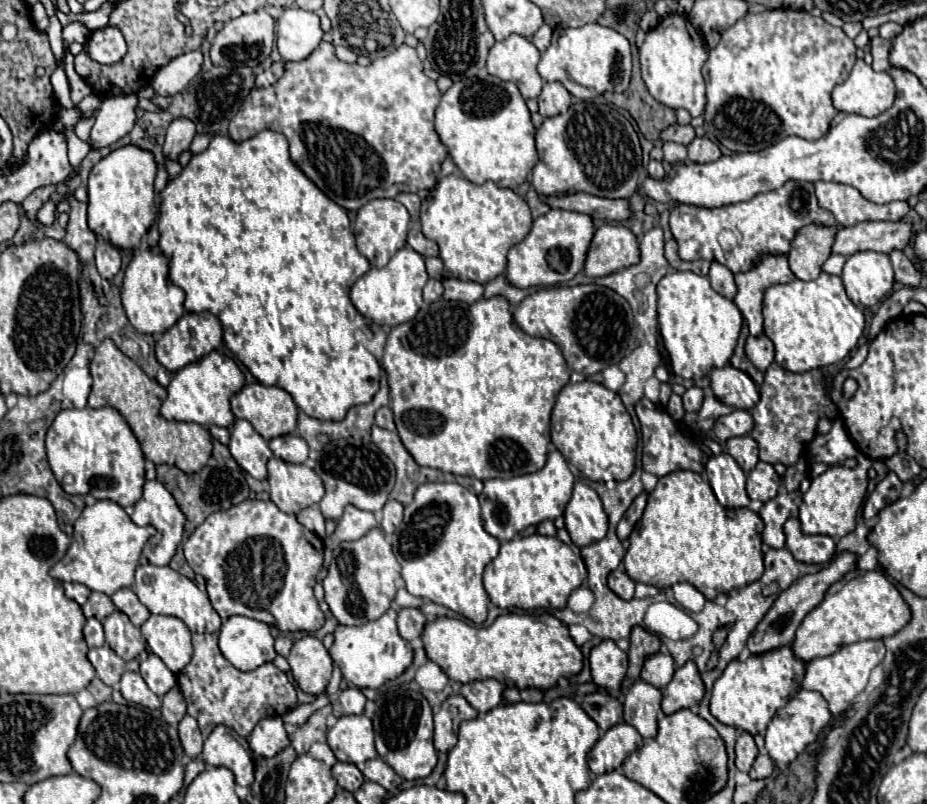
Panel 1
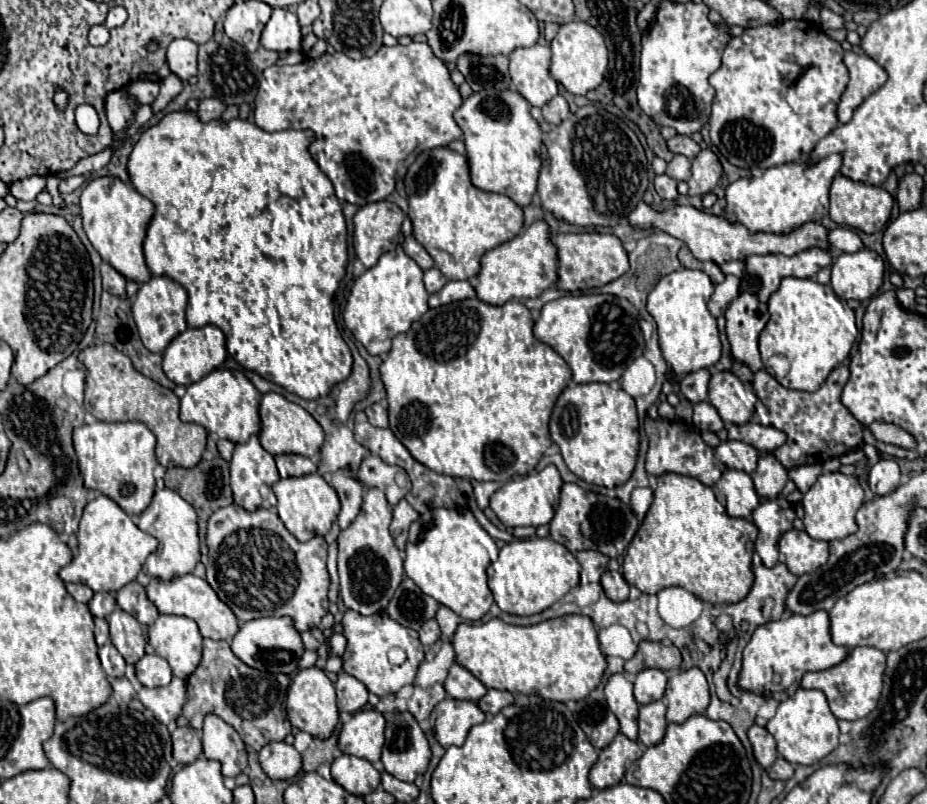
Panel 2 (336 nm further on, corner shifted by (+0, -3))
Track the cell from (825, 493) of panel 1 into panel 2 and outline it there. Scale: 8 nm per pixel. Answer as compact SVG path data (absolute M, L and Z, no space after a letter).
M821 473L815 485L803 495L803 509L805 509L805 531L811 535L811 539L821 541L833 541L833 539L845 539L857 531L855 513L863 505L863 489L853 475L845 473Z

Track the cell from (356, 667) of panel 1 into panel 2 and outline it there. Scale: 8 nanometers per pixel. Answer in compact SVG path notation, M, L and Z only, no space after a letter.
M345 611L341 623L343 635L347 639L347 649L341 657L343 671L359 679L369 689L369 693L383 697L397 693L405 685L415 683L419 663L423 661L423 645L417 637L417 631L393 621L385 611L369 617L355 611Z

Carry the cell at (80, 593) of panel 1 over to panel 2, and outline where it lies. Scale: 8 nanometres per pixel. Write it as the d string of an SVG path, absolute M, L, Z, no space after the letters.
M69 583L69 585L67 585L67 591L69 591L71 597L73 597L75 601L79 601L79 603L89 603L89 599L93 597L93 591L91 591L87 585L83 585L83 583Z

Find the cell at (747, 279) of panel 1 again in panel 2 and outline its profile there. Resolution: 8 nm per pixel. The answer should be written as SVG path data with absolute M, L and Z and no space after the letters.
M807 249L793 257L785 255L751 255L745 259L745 273L761 281L757 299L767 303L769 295L779 287L783 277L813 279L821 267L831 265L831 251Z

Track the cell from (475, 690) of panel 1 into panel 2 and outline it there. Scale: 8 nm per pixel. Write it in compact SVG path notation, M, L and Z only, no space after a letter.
M453 663L445 679L445 691L449 697L459 699L459 701L463 699L479 701L487 693L487 687L477 677L473 677L465 667Z

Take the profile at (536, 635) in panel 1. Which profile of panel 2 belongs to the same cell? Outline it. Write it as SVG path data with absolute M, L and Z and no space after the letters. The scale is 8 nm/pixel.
M565 615L557 619L543 621L531 627L517 627L509 625L501 619L491 619L483 625L459 625L453 635L453 649L455 661L471 671L487 689L511 691L511 693L525 693L525 695L539 695L543 699L555 699L567 703L569 699L583 699L597 687L607 667L605 655L599 649L597 631L589 617L585 615Z

